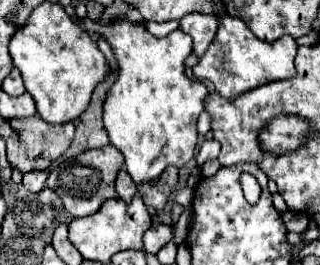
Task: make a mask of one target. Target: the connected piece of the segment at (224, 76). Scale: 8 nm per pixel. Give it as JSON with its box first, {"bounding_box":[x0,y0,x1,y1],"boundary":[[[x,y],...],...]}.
{"bounding_box":[193,16,297,98],"boundary":[[[221,16],[217,36],[207,48],[207,52],[199,58],[197,66],[193,68],[193,74],[197,78],[211,80],[215,84],[215,90],[221,96],[233,98],[261,84],[293,78],[295,54],[297,54],[295,38],[285,36],[285,38],[279,38],[277,42],[263,42],[245,26],[245,22],[241,22],[241,18]]]}

